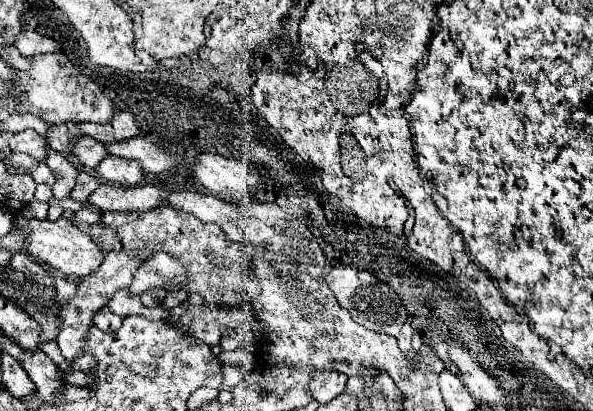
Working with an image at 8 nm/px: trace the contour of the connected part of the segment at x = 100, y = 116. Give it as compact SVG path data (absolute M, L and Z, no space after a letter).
M62 52L36 56L28 72L16 72L16 86L20 86L26 94L20 110L38 114L42 120L50 124L66 124L66 122L104 124L114 116L112 100L106 98L102 89L88 76L80 74Z

